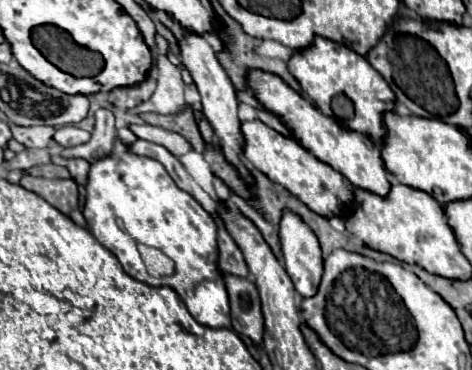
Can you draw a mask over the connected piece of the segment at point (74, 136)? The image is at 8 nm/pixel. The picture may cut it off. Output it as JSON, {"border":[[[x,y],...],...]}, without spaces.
{"border":[[[64,127],[64,129],[58,129],[54,133],[54,139],[60,147],[76,147],[76,145],[84,145],[88,139],[90,139],[90,133],[88,131],[82,131],[78,127]]]}

